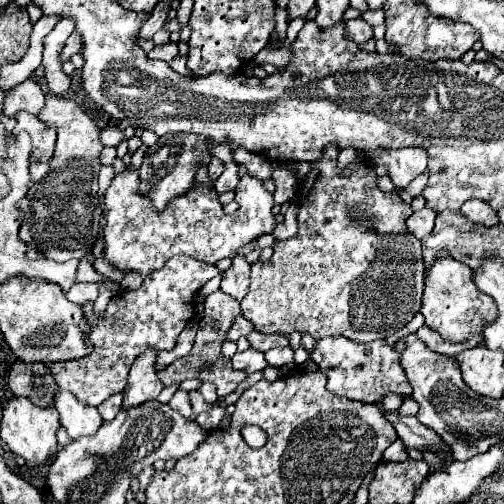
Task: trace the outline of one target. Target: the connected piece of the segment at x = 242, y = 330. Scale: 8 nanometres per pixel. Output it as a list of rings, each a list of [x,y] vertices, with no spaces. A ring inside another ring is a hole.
[[[235,316],[229,332],[227,332],[227,340],[237,342],[241,336],[249,336],[253,332],[251,324],[247,324],[247,320],[243,320],[243,316]]]

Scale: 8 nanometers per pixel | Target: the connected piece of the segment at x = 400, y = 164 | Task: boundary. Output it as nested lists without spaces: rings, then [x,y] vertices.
[[[423,148],[375,150],[367,154],[367,158],[375,164],[385,164],[389,170],[389,178],[397,188],[405,188],[427,168],[427,152],[423,152]]]

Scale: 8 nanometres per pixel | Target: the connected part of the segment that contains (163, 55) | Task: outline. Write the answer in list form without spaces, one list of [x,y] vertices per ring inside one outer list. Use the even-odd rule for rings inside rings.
[[[167,42],[163,46],[155,46],[153,50],[147,52],[149,58],[161,58],[165,62],[171,62],[177,54],[179,54],[179,50],[177,50],[177,44],[175,42]]]

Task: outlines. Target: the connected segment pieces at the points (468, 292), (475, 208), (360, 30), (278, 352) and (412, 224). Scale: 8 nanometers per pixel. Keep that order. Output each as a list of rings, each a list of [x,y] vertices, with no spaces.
[[[439,250],[435,264],[427,270],[425,292],[421,314],[425,316],[425,326],[439,332],[449,342],[465,342],[465,338],[483,332],[489,320],[495,320],[495,304],[491,296],[483,294],[475,282],[469,266],[459,264],[447,250]]]
[[[467,200],[467,204],[463,204],[461,212],[469,220],[475,220],[479,224],[487,224],[487,226],[497,226],[499,224],[497,212],[489,204],[485,204],[483,200]]]
[[[363,18],[347,20],[345,22],[345,38],[355,42],[355,44],[363,44],[363,42],[373,38],[373,28]]]
[[[273,348],[269,352],[265,352],[265,362],[269,366],[285,366],[285,364],[293,364],[293,350],[287,348]]]
[[[423,208],[419,212],[415,212],[409,220],[407,220],[407,230],[415,236],[415,238],[423,238],[427,234],[433,232],[433,224],[435,224],[435,216],[437,212],[435,210],[429,210],[429,208]]]

